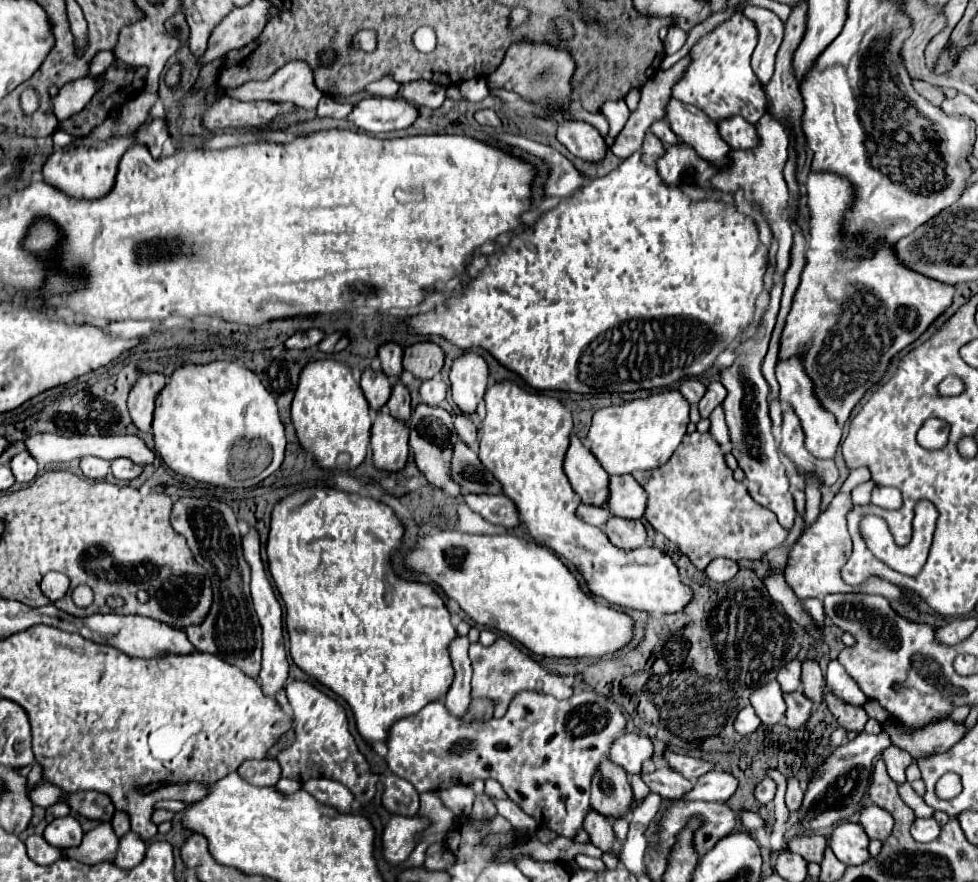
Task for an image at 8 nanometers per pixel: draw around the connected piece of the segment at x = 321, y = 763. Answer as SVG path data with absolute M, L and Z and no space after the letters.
M291 681L287 685L287 699L293 707L295 741L277 755L283 777L295 781L305 781L309 777L329 777L341 781L359 803L369 803L375 797L377 775L369 771L365 757L359 753L355 739L349 733L345 709L323 691L303 681Z

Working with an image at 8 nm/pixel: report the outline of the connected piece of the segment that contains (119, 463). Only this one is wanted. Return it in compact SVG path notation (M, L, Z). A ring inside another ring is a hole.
M115 459L111 461L111 471L117 479L123 479L123 481L131 481L131 479L137 479L141 475L143 469L139 469L133 461L129 459Z

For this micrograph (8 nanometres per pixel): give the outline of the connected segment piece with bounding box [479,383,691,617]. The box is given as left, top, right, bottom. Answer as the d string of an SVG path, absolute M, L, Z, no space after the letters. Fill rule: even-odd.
M497 383L491 389L487 389L485 405L487 417L481 425L479 459L483 467L487 467L487 471L491 471L495 479L499 479L503 493L515 503L525 533L539 545L549 547L561 559L573 563L577 571L583 575L589 593L605 599L609 605L647 611L655 617L681 611L691 599L691 589L681 583L677 567L667 553L649 545L637 547L635 551L623 551L615 547L599 527L591 527L575 515L575 507L581 503L581 499L571 489L569 479L563 473L563 457L569 447L569 433L573 427L571 413L557 399L527 393L525 387L515 383Z

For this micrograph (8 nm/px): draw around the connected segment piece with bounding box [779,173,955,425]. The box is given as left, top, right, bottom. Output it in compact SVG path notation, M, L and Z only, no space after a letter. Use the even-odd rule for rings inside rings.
M809 173L805 189L809 207L806 264L801 275L801 285L795 293L791 313L783 329L779 357L787 359L799 351L803 353L807 375L815 383L815 395L821 399L823 407L837 417L837 423L843 425L849 419L853 407L861 401L861 397L883 379L891 365L891 359L899 351L915 343L919 335L923 335L927 327L949 309L955 289L903 267L893 255L889 243L883 245L883 249L875 251L873 259L845 261L841 255L839 219L853 199L851 183L833 173Z

